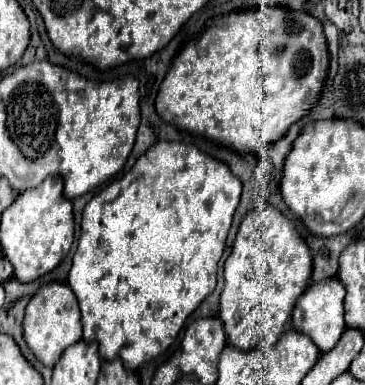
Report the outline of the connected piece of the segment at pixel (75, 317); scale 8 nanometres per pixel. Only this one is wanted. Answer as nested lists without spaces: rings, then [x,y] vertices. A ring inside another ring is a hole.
[[[51,282],[39,288],[39,292],[29,300],[27,310],[25,310],[25,320],[23,320],[23,334],[25,342],[31,348],[31,352],[49,368],[55,366],[63,350],[75,342],[81,340],[81,310],[77,304],[75,294],[71,292],[69,286]]]

